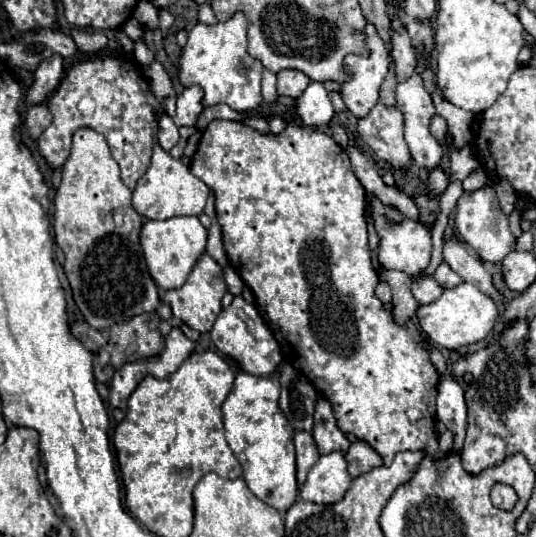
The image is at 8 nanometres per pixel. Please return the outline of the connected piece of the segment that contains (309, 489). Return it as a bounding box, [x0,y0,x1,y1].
[301,451,353,505]

